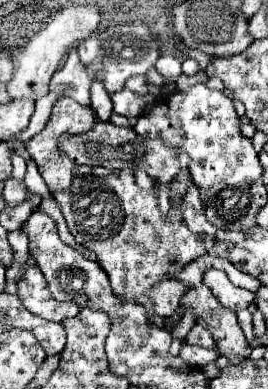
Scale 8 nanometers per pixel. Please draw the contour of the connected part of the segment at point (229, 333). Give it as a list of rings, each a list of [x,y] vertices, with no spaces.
[[[200,285],[200,287],[188,289],[188,291],[182,295],[182,299],[180,299],[178,311],[174,313],[176,319],[174,319],[174,317],[166,317],[166,319],[164,319],[164,327],[170,331],[172,325],[174,325],[178,319],[184,317],[186,309],[192,309],[192,311],[194,311],[194,317],[196,317],[196,323],[202,325],[202,327],[206,327],[206,329],[212,333],[212,337],[214,337],[214,341],[216,341],[216,349],[214,349],[214,351],[216,351],[218,355],[226,357],[226,359],[230,361],[230,365],[238,365],[238,363],[242,363],[246,357],[250,357],[252,347],[250,347],[248,339],[244,337],[244,333],[242,333],[242,329],[240,329],[240,325],[238,325],[236,313],[234,313],[234,311],[226,311],[226,307],[222,307],[222,305],[218,303],[218,299],[210,293],[208,287]]]

